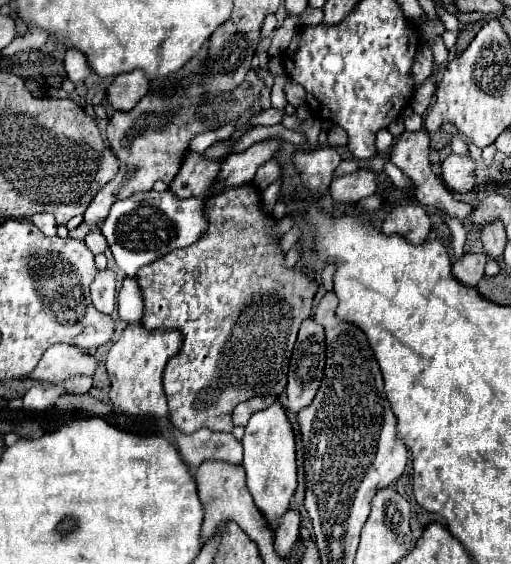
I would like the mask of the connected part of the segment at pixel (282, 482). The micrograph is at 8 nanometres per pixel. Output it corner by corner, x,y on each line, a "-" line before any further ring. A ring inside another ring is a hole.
280,401
270,405
268,409
262,409
254,413
246,425
246,433
242,437
244,445
244,461
242,467
246,471
246,483
248,489
266,517
268,525
272,529
278,527
278,519
286,513
290,507
290,499
298,485
298,465
296,465
296,435
292,429
292,423
288,421
288,415

